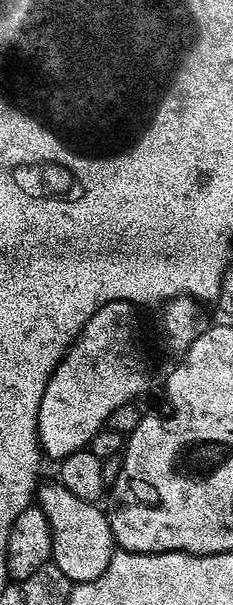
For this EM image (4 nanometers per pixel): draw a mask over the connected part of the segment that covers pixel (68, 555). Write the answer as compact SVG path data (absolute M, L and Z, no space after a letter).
M59 483L38 484L35 504L47 515L51 527L52 564L57 565L59 571L63 571L63 575L67 575L67 579L75 583L99 579L99 575L107 571L107 563L111 563L115 552L113 532L106 510L100 504L79 499L79 495L71 495L71 491L67 491L67 487Z

